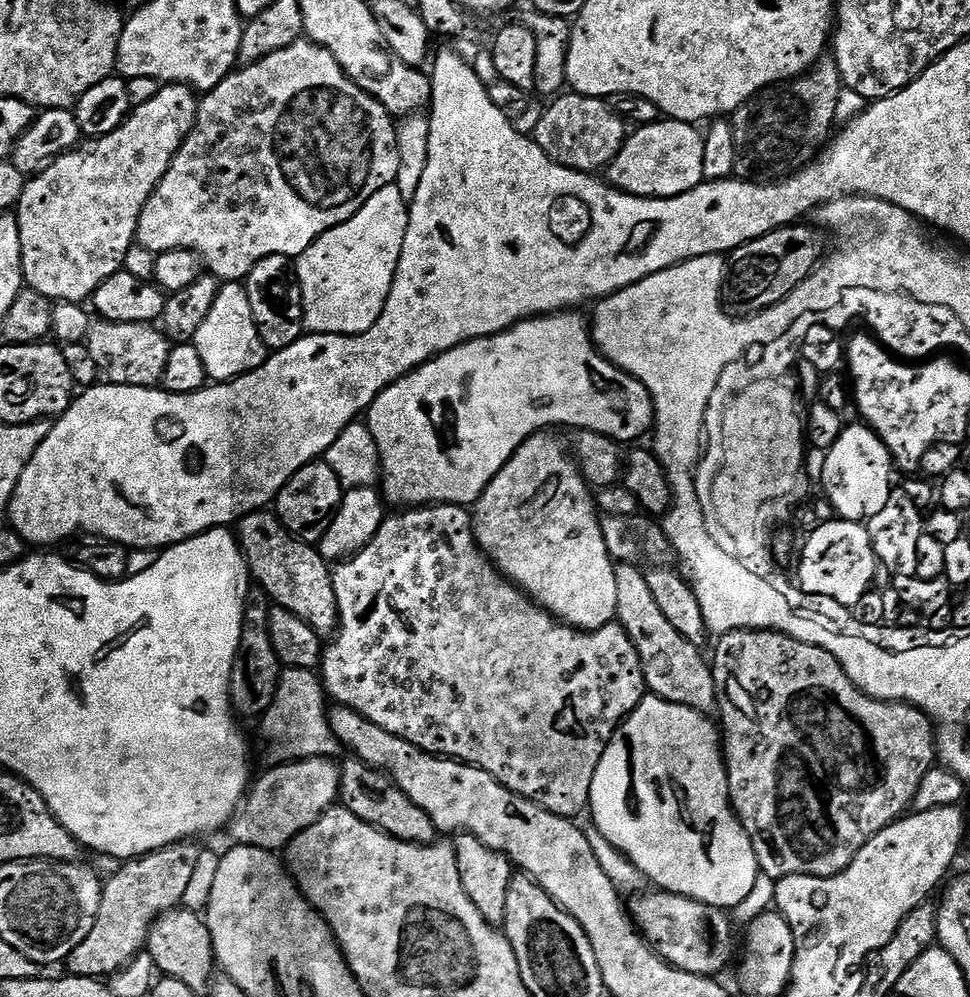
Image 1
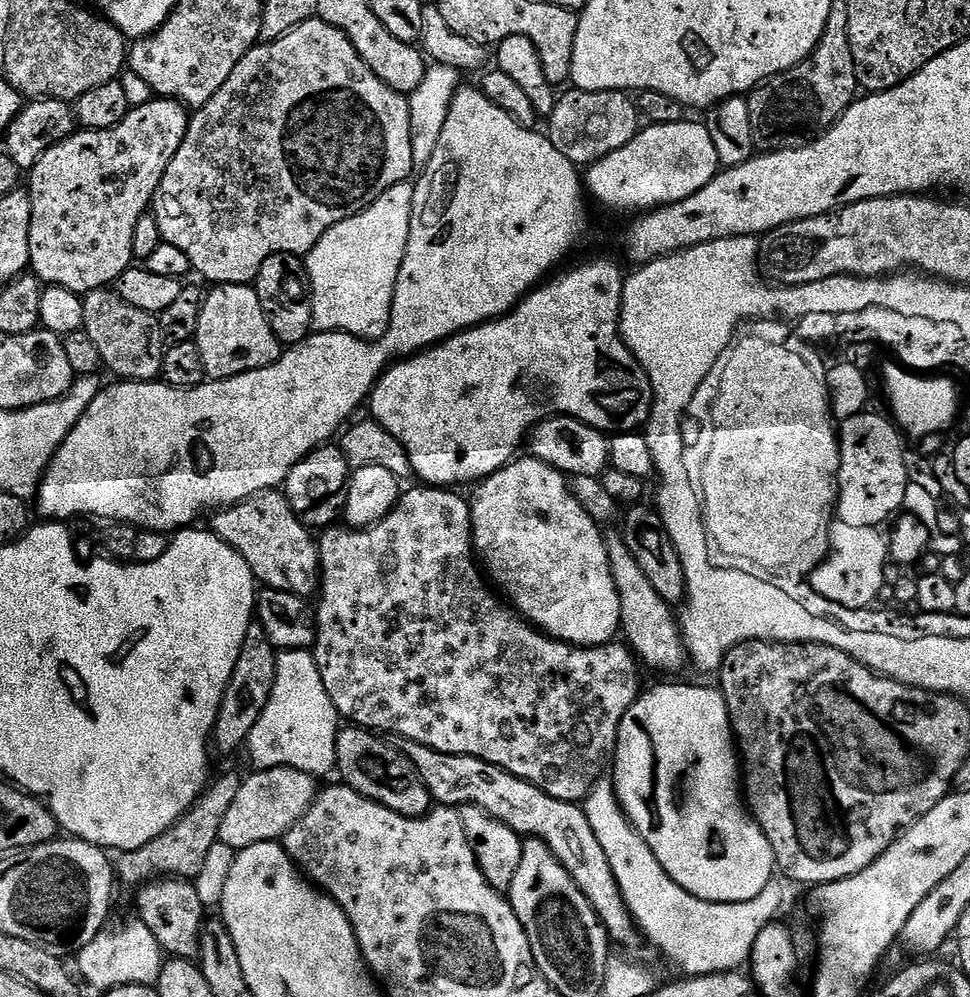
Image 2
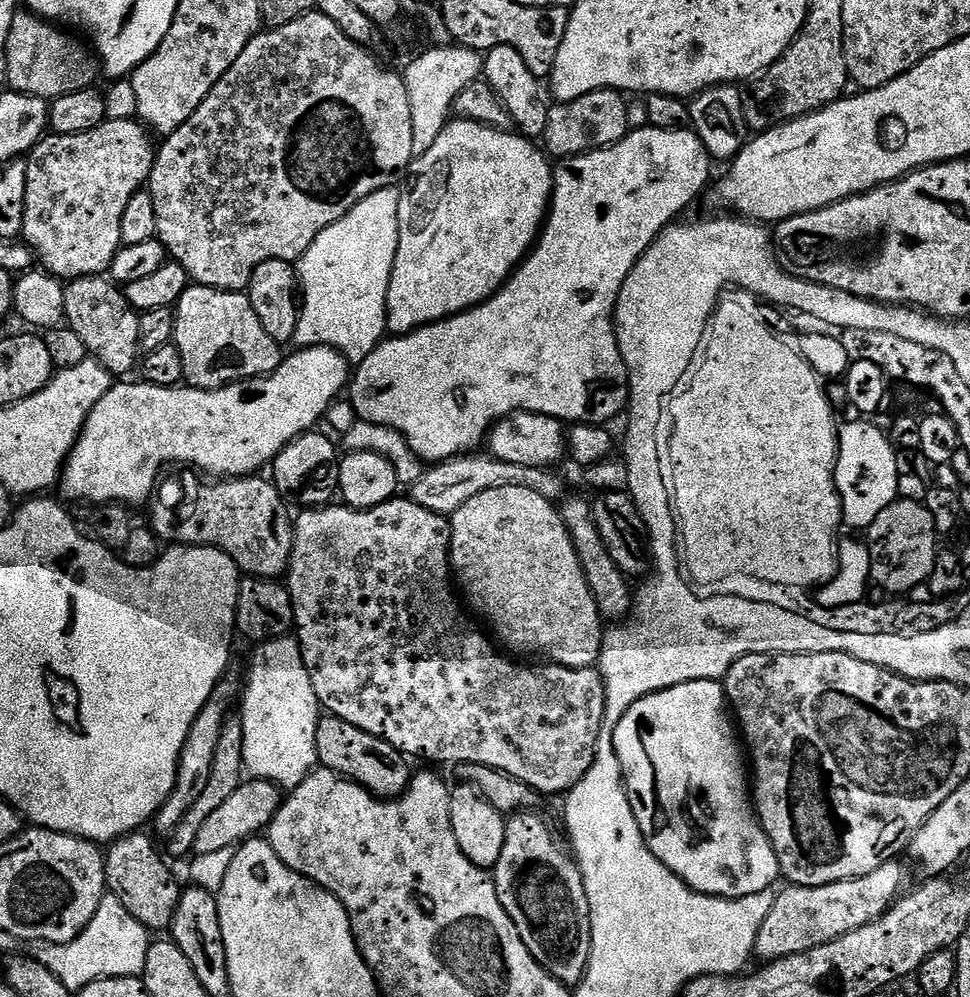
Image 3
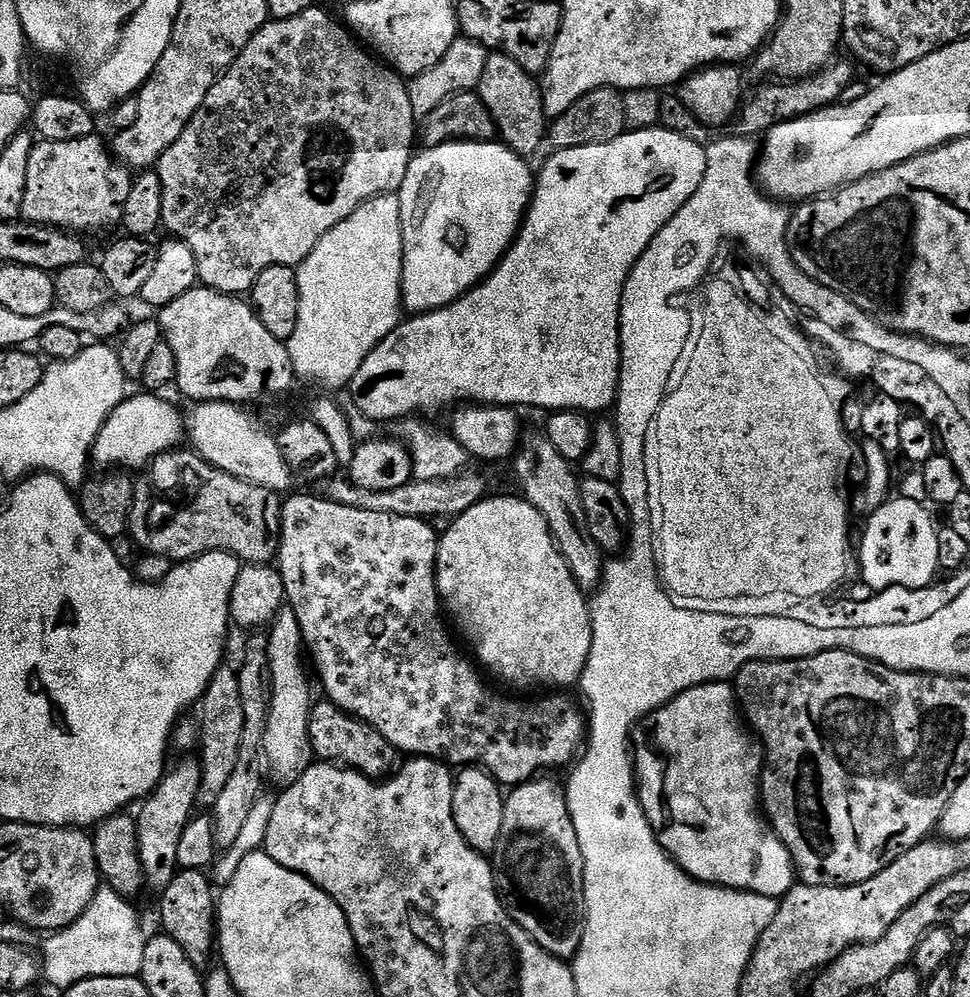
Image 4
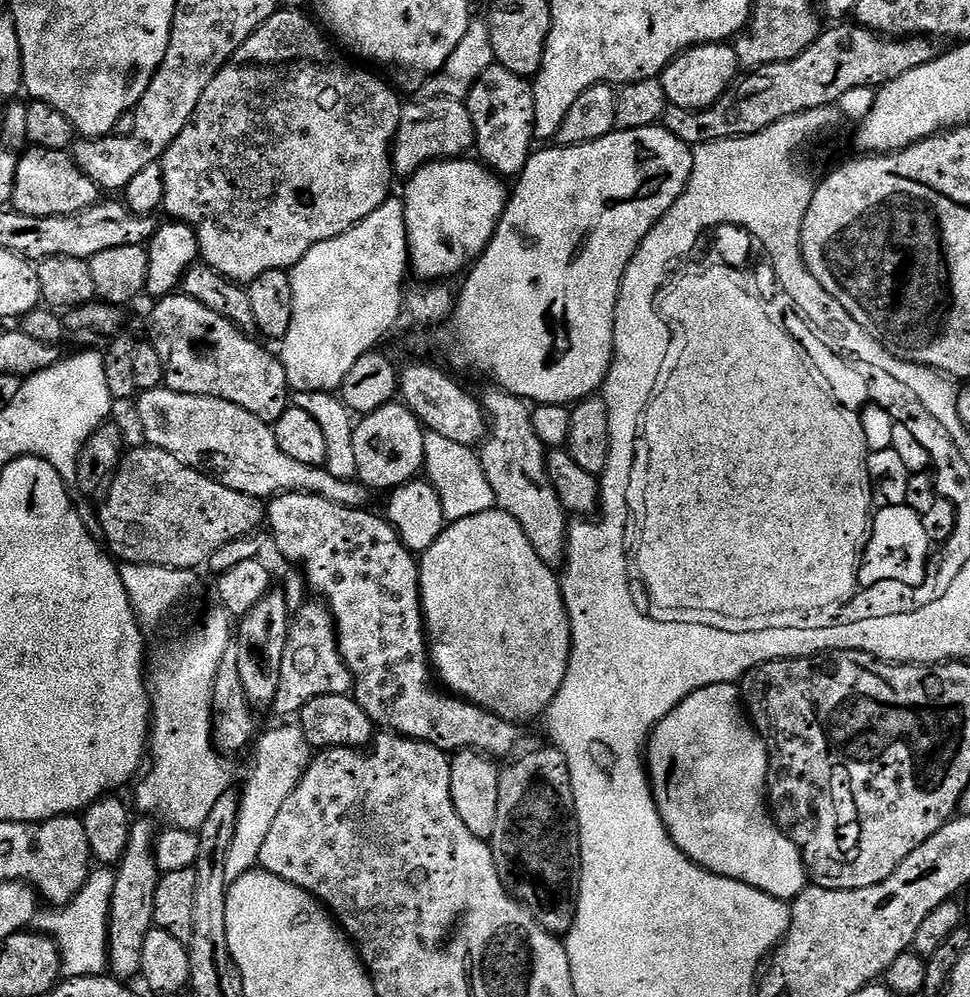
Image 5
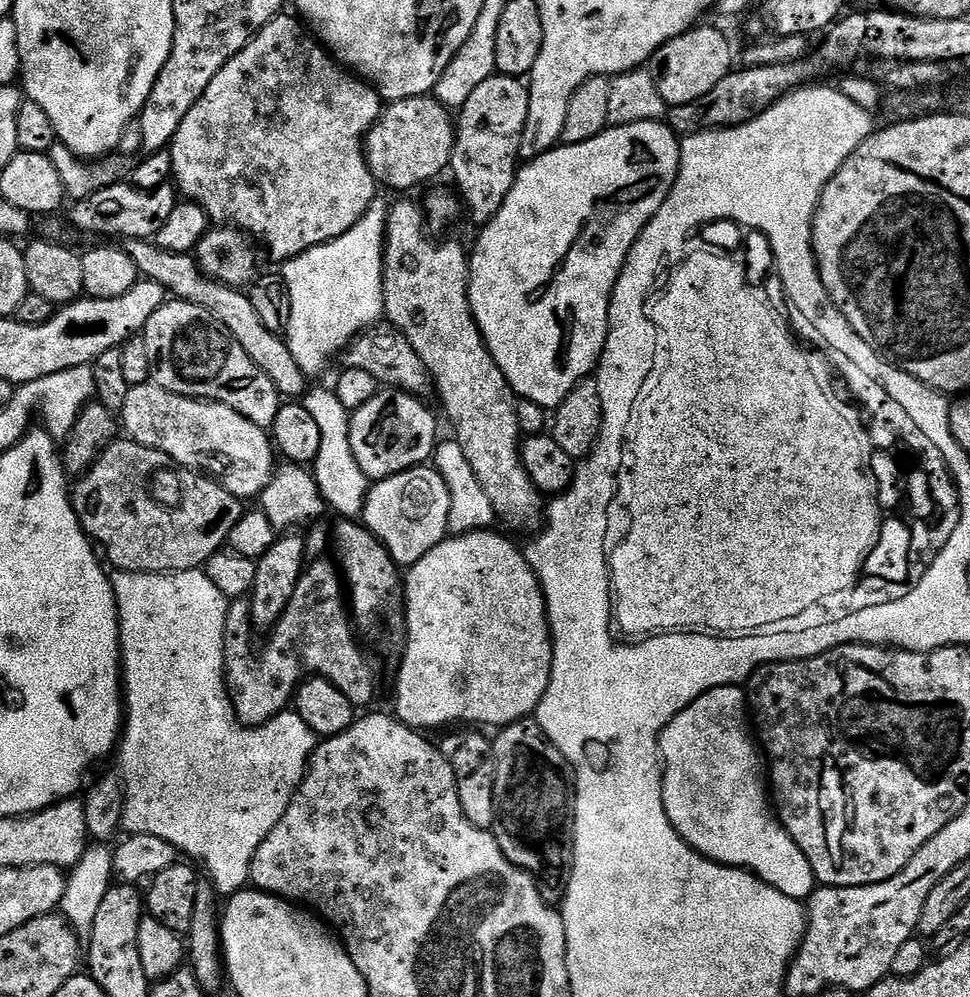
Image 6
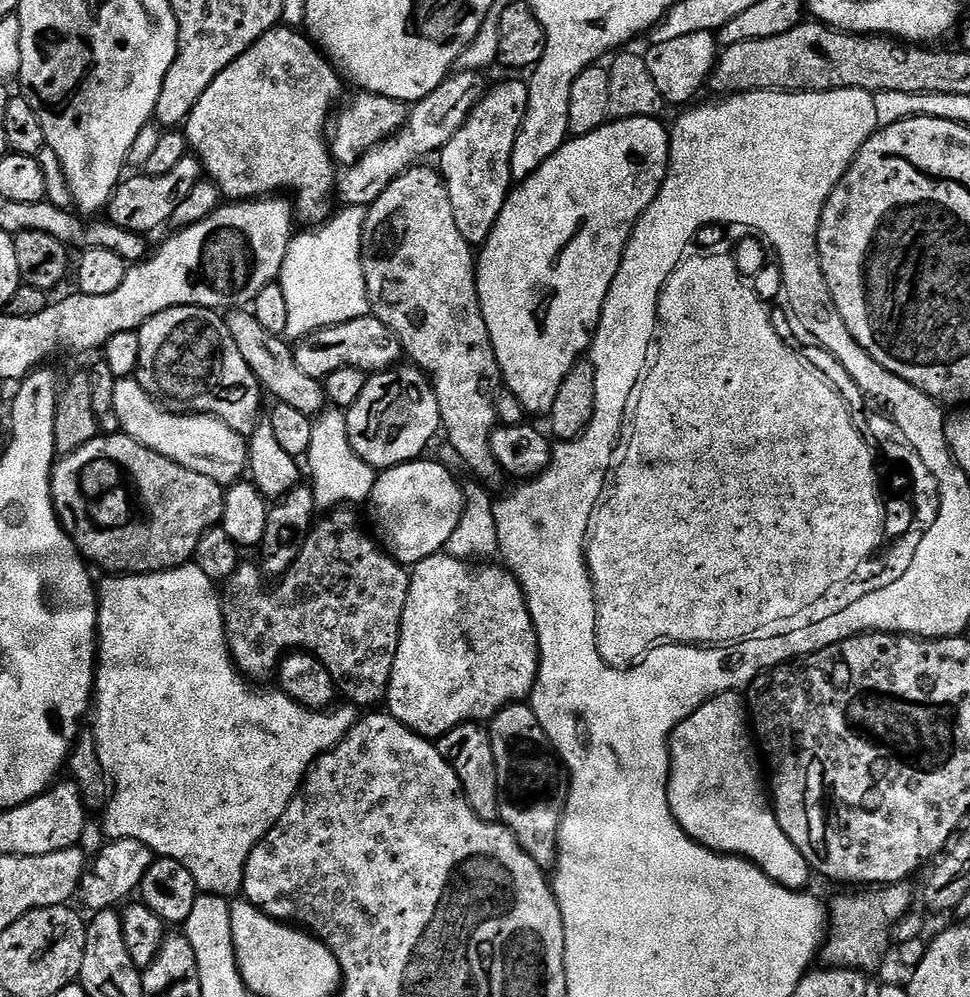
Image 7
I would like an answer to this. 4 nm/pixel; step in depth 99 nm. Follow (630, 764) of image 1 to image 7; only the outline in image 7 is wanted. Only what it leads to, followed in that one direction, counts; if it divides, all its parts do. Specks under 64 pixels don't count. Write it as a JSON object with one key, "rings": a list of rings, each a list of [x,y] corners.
{"rings":[[[723,692],[721,696],[715,696],[710,702],[698,706],[698,710],[690,714],[690,718],[686,718],[672,731],[668,753],[672,755],[668,775],[670,810],[691,840],[711,852],[748,860],[761,868],[773,882],[792,892],[809,887],[808,879],[814,876],[813,869],[808,867],[806,858],[802,858],[798,846],[794,846],[794,842],[786,838],[778,822],[776,809],[772,806],[770,792],[766,787],[766,776],[762,771],[762,760],[758,755],[758,744],[754,739],[748,706],[740,692]]]}

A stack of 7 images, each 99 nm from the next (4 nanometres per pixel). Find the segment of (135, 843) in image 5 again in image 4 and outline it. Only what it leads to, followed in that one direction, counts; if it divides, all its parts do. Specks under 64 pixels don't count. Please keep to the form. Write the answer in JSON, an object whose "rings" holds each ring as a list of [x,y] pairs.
{"rings":[[[199,759],[180,760],[176,765],[169,767],[164,776],[156,785],[155,790],[139,805],[140,812],[135,813],[136,829],[138,830],[138,850],[136,857],[140,860],[140,866],[144,871],[144,883],[150,889],[163,890],[173,880],[178,871],[178,842],[182,840],[182,830],[193,820],[200,799],[200,783],[202,782],[202,770]]]}

